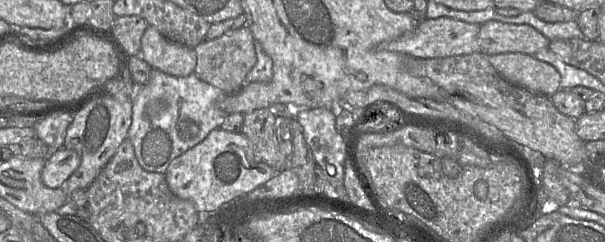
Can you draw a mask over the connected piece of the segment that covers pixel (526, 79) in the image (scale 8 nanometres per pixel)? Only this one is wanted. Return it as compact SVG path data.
M502 53L488 56L488 60L505 80L531 92L550 97L561 89L557 69L534 56Z

